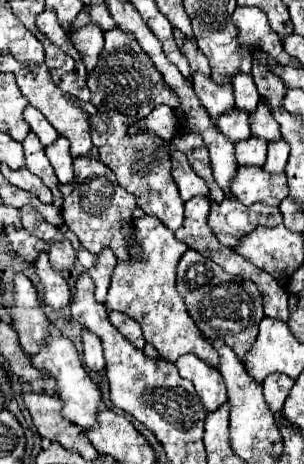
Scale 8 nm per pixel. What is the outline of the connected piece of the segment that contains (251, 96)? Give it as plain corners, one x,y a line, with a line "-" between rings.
234,74
232,76
232,86
234,86
234,98
236,98
236,108
252,112
256,110
260,102
260,94
256,90
256,84
252,80
252,74

